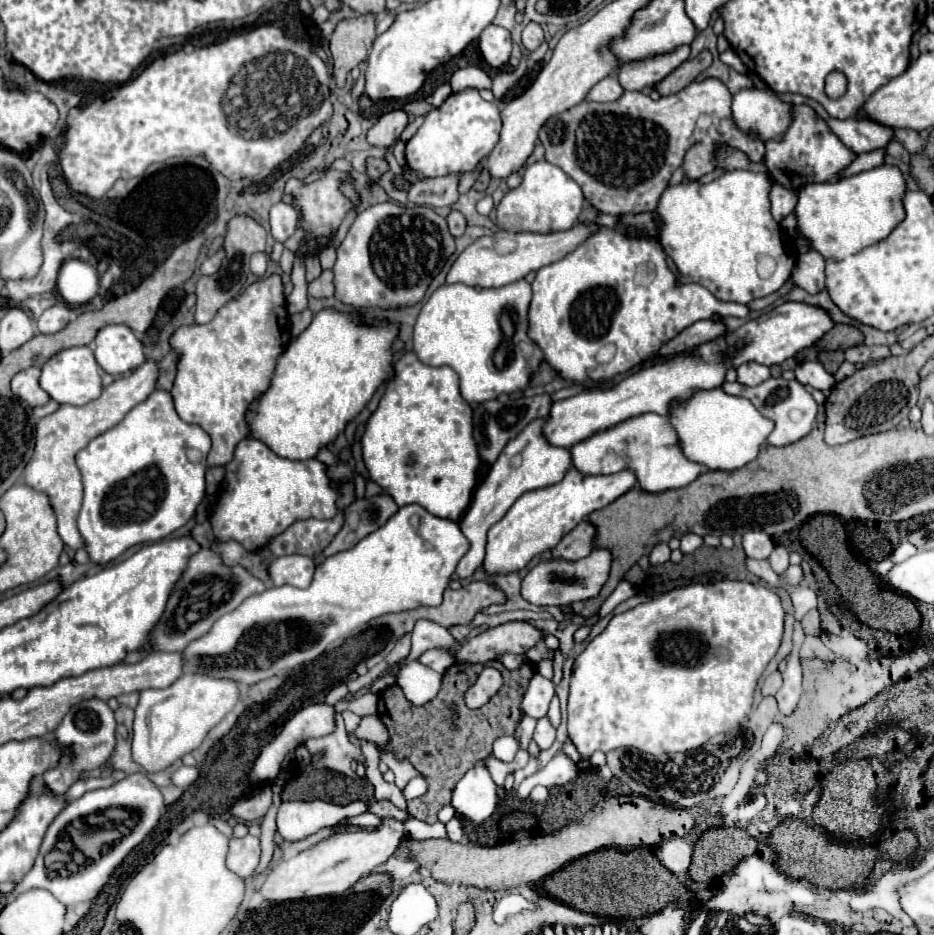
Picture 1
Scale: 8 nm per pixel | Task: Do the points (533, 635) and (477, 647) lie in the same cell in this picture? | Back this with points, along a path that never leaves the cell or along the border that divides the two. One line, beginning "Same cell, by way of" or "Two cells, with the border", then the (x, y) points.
Same cell, by way of (505, 643)

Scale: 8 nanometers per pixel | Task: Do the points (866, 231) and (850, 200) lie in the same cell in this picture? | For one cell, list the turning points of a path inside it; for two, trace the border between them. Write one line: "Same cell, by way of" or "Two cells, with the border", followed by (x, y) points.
Same cell, by way of (857, 216)

